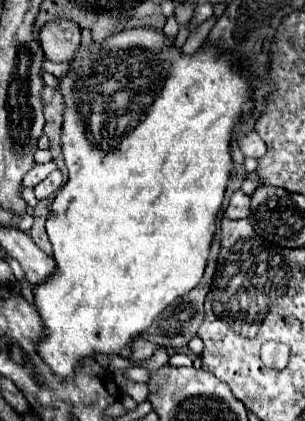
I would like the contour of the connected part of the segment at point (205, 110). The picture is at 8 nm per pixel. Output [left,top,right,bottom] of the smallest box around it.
[33,29,253,381]

